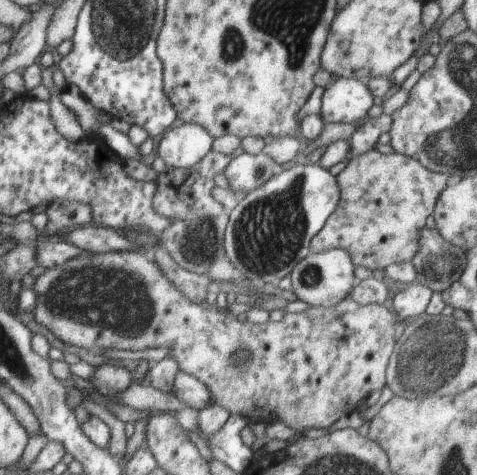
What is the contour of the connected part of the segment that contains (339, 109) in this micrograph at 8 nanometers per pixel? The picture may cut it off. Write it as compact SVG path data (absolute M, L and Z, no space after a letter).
M338 77L322 94L319 117L327 123L358 123L367 117L374 96L366 81Z

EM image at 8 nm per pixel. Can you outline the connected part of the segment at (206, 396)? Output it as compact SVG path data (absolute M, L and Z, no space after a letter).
M180 369L173 382L173 391L180 402L198 411L213 404L210 400L210 390L206 388L206 384L202 384L194 376L188 376Z

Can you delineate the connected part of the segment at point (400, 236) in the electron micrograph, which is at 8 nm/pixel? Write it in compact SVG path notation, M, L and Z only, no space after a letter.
M376 149L356 155L347 162L336 180L340 184L338 206L327 218L322 230L311 240L310 250L314 254L337 248L348 251L354 266L362 266L375 272L390 264L410 262L420 250L420 232L426 227L426 218L433 214L440 193L447 187L449 175L431 171L415 158L405 154L381 154Z

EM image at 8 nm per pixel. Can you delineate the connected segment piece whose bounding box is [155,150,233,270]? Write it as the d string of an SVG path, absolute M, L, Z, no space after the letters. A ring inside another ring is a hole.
M212 150L185 173L178 172L178 176L175 177L175 173L169 170L169 173L160 175L156 181L156 184L160 186L155 196L155 200L159 201L159 214L170 218L172 222L180 218L182 226L186 226L184 222L190 224L185 236L180 236L180 234L174 236L174 230L170 226L172 236L162 236L161 240L164 246L168 246L168 254L171 254L182 268L190 270L190 262L200 264L204 260L212 260L218 255L223 255L219 242L223 240L230 212L224 210L218 200L214 200L212 190L214 190L216 174L224 173L232 158L232 155ZM170 246L172 246L172 252L170 252Z

